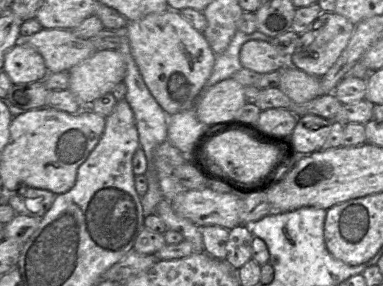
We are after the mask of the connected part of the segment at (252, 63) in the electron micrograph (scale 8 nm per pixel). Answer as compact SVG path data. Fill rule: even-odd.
M250 40L241 47L240 63L243 68L263 74L280 71L280 69L288 64L288 57L284 56L271 43Z

